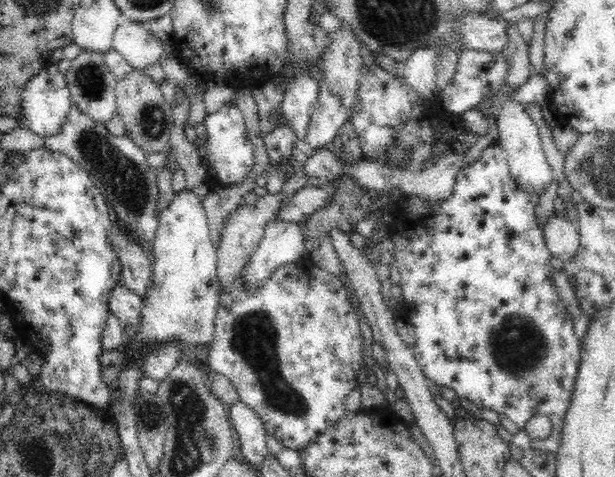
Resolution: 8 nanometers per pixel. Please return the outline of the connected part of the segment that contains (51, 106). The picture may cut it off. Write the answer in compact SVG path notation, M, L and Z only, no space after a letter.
M55 62L49 63L46 68L39 71L25 85L22 94L21 116L18 121L22 121L22 118L27 119L27 123L29 123L29 127L33 130L33 133L38 134L41 138L47 139L53 137L53 135L57 135L63 129L63 123L67 121L66 119L69 117L69 113L73 107L69 91L66 78L57 70Z

